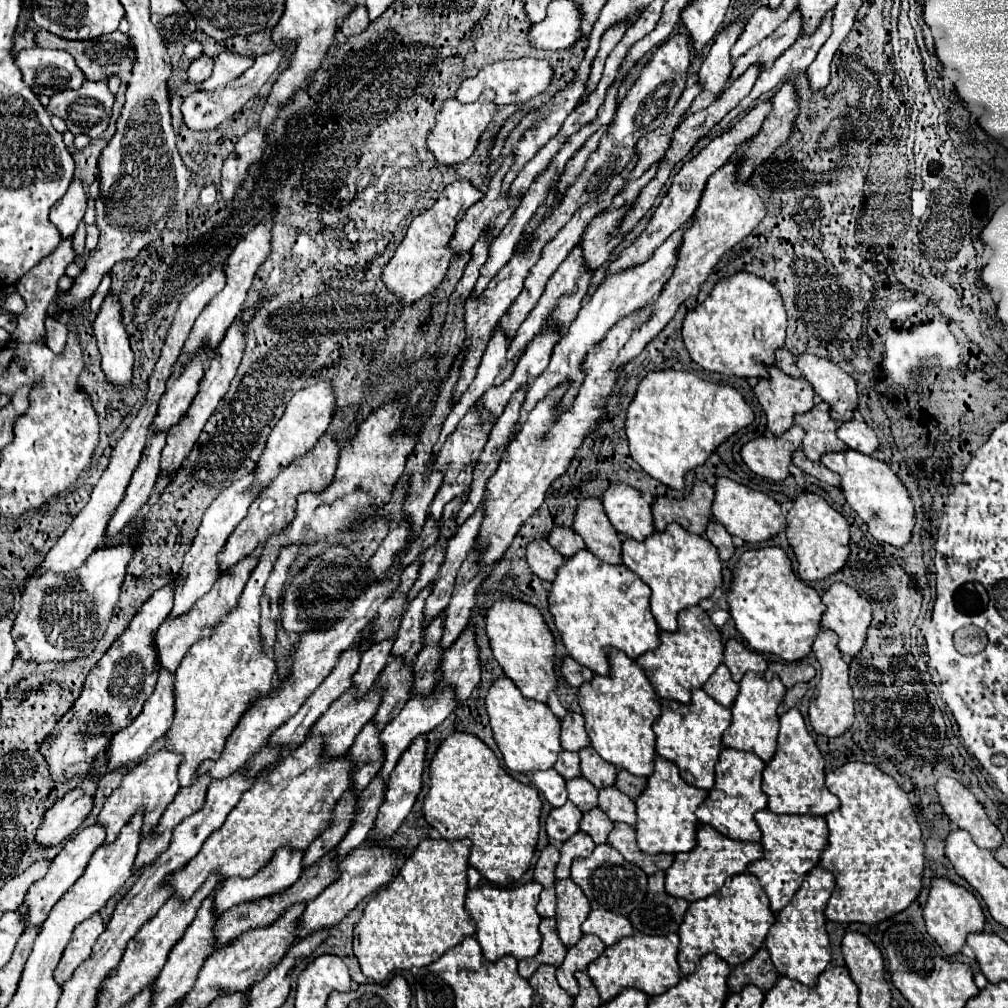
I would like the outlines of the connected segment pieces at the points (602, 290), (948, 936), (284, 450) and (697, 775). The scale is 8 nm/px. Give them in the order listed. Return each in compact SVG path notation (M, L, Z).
M688 218L670 238L666 238L666 242L662 242L662 246L658 246L658 250L654 250L654 254L646 262L630 266L630 268L626 268L626 270L622 270L618 274L608 276L606 282L588 300L588 304L580 308L578 318L568 326L564 336L554 346L548 368L530 384L528 394L526 394L526 402L524 402L522 412L520 412L520 420L516 422L516 428L520 428L526 422L528 414L536 406L536 402L542 400L546 396L546 392L550 392L554 386L562 384L564 380L570 382L570 388L568 388L566 396L560 402L560 410L570 408L570 402L574 400L574 394L578 392L578 386L582 384L582 358L590 352L590 346L594 346L594 342L598 342L598 338L602 338L602 334L606 334L606 330L610 330L610 326L614 326L614 322L622 320L626 314L630 314L630 310L638 310L638 306L644 306L646 302L652 302L652 298L656 294L660 294L660 290L670 280L670 276L672 276L672 272L676 268L678 248L682 244L684 232L690 226L692 226L692 218Z
M936 878L932 882L928 904L924 908L924 920L926 920L926 932L936 940L936 944L942 948L942 952L948 958L962 952L962 946L966 944L966 936L972 932L984 932L984 924L986 924L978 900L964 886L952 884L946 878Z
M318 382L314 386L296 392L288 402L284 416L278 420L278 424L272 428L268 436L266 450L256 468L258 482L270 482L270 478L276 478L280 470L288 466L296 456L306 454L306 450L310 450L318 442L318 438L326 432L334 414L336 414L336 394L330 382Z
M694 690L690 704L666 702L666 700L660 700L660 702L662 702L662 716L654 724L656 752L662 758L678 764L680 774L688 784L710 790L716 778L714 766L722 750L722 734L726 732L732 720L730 708L718 704L704 690Z

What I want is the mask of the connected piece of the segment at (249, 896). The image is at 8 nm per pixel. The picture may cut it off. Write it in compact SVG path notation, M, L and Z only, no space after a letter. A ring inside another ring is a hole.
M282 846L274 852L270 862L262 870L258 870L258 874L254 874L252 878L228 878L228 880L224 880L224 886L216 890L216 898L214 898L216 914L222 914L236 904L266 898L266 896L272 896L272 894L278 894L278 892L284 892L286 888L290 888L304 870L302 856L304 856L304 850L294 850L292 846Z

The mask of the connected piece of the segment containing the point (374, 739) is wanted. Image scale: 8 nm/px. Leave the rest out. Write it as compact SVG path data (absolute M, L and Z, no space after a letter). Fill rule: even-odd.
M368 722L362 732L358 734L352 750L348 752L350 758L356 764L354 772L354 782L352 782L352 792L358 794L362 792L370 778L374 778L384 762L384 746L380 742L380 730L374 726L374 722Z

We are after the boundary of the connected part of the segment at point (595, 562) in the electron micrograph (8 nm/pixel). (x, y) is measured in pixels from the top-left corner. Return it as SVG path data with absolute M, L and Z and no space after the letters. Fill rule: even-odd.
M580 550L576 556L566 558L566 564L558 570L558 576L552 582L548 604L566 650L576 662L590 668L594 674L600 674L600 676L610 674L606 648L622 650L628 658L636 660L642 652L648 652L650 648L660 646L660 638L658 638L660 628L650 612L650 588L626 566L606 564L588 550Z

